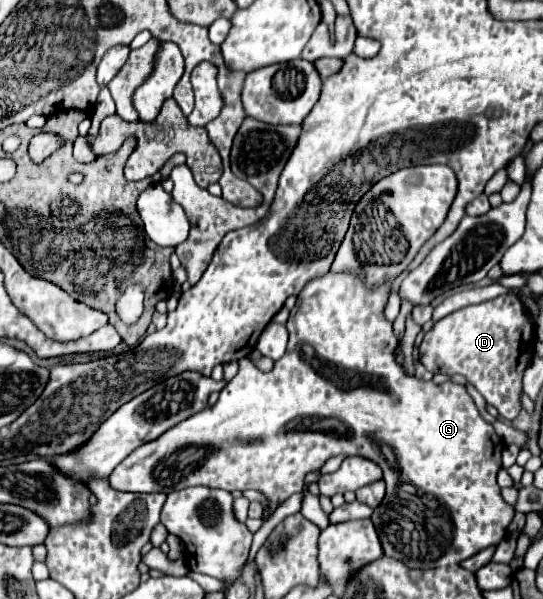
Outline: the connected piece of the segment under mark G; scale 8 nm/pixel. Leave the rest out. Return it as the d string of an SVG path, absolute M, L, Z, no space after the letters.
M326 273L322 279L312 279L306 287L304 287L304 291L298 295L298 301L296 301L296 307L294 307L294 311L290 313L290 319L288 319L288 325L286 325L286 329L289 332L289 339L288 339L288 351L286 351L286 355L280 359L280 361L276 361L274 363L274 369L270 371L270 373L262 373L260 369L250 361L248 357L243 358L238 361L239 369L236 374L236 377L220 391L220 399L216 401L216 405L214 407L206 407L204 411L200 411L200 413L196 413L196 415L192 415L192 417L188 417L184 423L178 423L176 427L172 427L172 429L168 429L164 435L160 435L158 439L154 439L152 443L144 443L144 445L140 445L136 451L132 451L114 471L112 471L112 475L108 477L110 479L110 485L114 487L114 489L118 489L118 491L138 491L138 493L154 493L154 491L164 491L164 493L172 493L172 491L180 491L180 489L184 489L184 487L194 487L194 485L206 485L206 487L220 487L220 489L226 489L226 491L244 491L244 489L258 489L258 491L262 491L266 497L268 497L268 501L270 501L270 507L272 507L272 511L284 501L284 499L288 499L292 493L300 493L302 489L304 489L304 477L306 477L306 473L310 473L310 471L318 471L330 457L336 457L336 455L360 455L360 457L366 457L366 459L370 459L370 461L374 461L376 465L380 465L382 467L382 471L384 471L384 481L386 481L386 497L384 497L384 501L374 509L374 513L372 513L372 523L374 523L374 527L376 527L376 531L378 531L378 537L380 537L380 543L382 543L382 547L384 547L384 553L388 555L388 557L392 557L392 559L398 559L398 561L402 561L404 565L408 565L408 567L412 567L412 569L428 569L428 567L442 567L442 565L452 565L452 563L460 563L460 561L464 561L464 559L468 559L468 557L472 557L472 555L476 555L476 553L480 553L482 549L486 549L486 547L494 547L494 545L498 545L506 535L508 535L508 525L512 523L512 519L514 519L514 507L512 505L508 505L504 499L502 499L502 495L500 495L500 487L498 487L498 483L496 483L496 473L498 473L498 469L502 467L502 461L500 461L500 453L502 453L502 439L494 433L494 427L492 425L488 425L482 417L480 417L480 413L478 413L478 409L476 409L476 405L474 405L474 401L472 401L472 397L468 395L468 391L466 391L466 387L462 387L462 385L456 385L456 383L452 383L452 381L446 381L446 383L442 383L442 385L436 385L436 383L432 383L432 381L420 381L420 379L416 379L416 377L408 377L406 373L404 373L404 369L402 369L402 365L400 363L396 363L396 357L394 357L394 349L396 349L396 345L398 345L398 339L394 337L394 333L392 333L392 323L388 323L386 319L384 319L384 305L386 305L386 299L388 299L388 289L390 289L390 283L392 283L392 279L388 279L384 285L380 285L380 287L376 287L376 289L366 289L364 287L364 283L362 283L362 277L360 275L356 275L356 273L344 273L344 275L338 275L338 273Z

